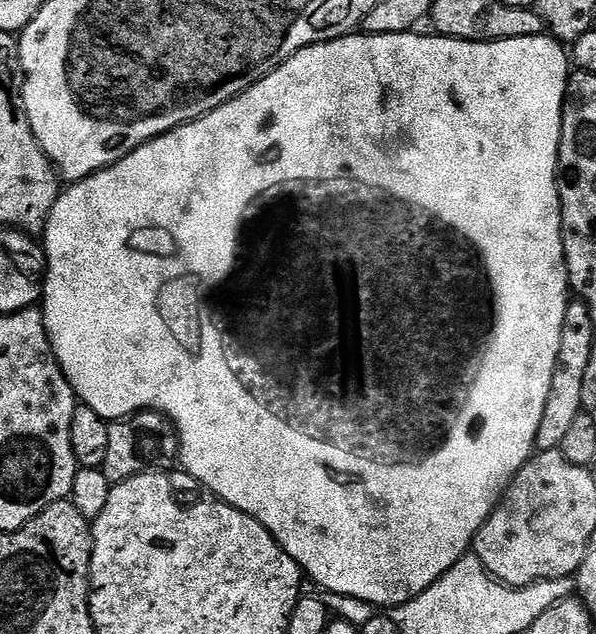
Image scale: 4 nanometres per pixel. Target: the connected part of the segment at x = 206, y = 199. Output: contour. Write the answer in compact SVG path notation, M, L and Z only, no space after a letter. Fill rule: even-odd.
M354 32L354 33L352 33L352 34L346 34L346 35L345 35L345 37L343 37L343 38L337 38L337 39L336 39L336 40L335 40L335 41L334 41L334 42L321 42L321 43L319 43L319 45L317 45L317 46L308 46L308 47L307 47L307 48L303 48L303 49L302 49L302 50L300 50L300 52L299 52L299 53L297 53L297 54L292 54L292 56L290 56L290 58L289 58L289 59L288 59L288 60L286 60L286 62L284 62L284 64L282 64L282 66L281 66L281 67L280 67L280 68L279 68L279 69L278 69L278 70L273 70L273 71L272 71L272 72L271 72L271 73L270 73L270 74L268 74L268 76L266 76L266 78L261 78L261 79L260 79L260 80L259 80L259 81L258 81L258 82L257 82L257 83L255 83L255 84L254 84L254 86L252 86L252 87L251 87L251 88L247 88L247 89L246 89L246 90L244 90L244 91L243 91L243 92L242 92L242 94L240 94L240 95L239 95L239 96L235 96L235 97L234 97L234 98L232 98L232 99L231 99L231 100L227 100L227 104L223 104L223 105L222 105L222 106L220 106L220 107L219 107L219 108L215 108L215 109L214 109L214 110L213 110L213 111L212 111L212 112L211 112L211 113L209 113L209 114L205 114L205 115L204 115L204 116L202 116L202 117L201 117L201 118L197 118L197 119L195 119L195 121L194 121L194 122L188 122L188 123L187 123L187 124L186 124L186 126L177 126L177 127L175 127L175 129L173 129L173 130L168 130L168 132L167 132L167 133L165 133L165 134L160 134L160 136L159 136L159 137L158 137L158 138L152 138L152 139L151 139L151 141L149 141L149 142L148 142L148 143L147 143L147 144L143 144L143 145L142 145L142 146L140 146L140 147L139 147L139 148L135 148L135 152L131 152L131 153L130 153L130 154L129 154L129 155L128 155L128 156L127 156L127 157L126 157L126 158L124 158L124 159L123 159L123 160L119 160L119 161L118 161L118 162L116 162L116 163L115 163L115 165L114 165L114 166L109 166L109 167L107 167L107 169L105 169L105 170L96 170L96 172L94 172L94 173L93 173L93 175L92 175L92 176L90 176L90 177L89 177L89 178L84 178L84 179L83 179L83 180L82 180L82 182L74 182L74 183L72 183L72 185L70 185L70 186L69 186L69 187L68 187L68 189L66 189L66 190L65 190L65 191L64 191L64 192L63 192L63 193L62 193L62 194L60 194L60 196L58 196L58 198L57 198L57 203L56 203L56 204L55 204L55 208L54 208L54 209L53 209L53 211L52 211L52 212L51 212L51 216L50 216L50 217L49 217L49 223L47 223L47 224L46 224L46 225L45 225L45 229L44 229L44 231L43 231L43 239L44 239L44 238L45 238L45 242L44 242L44 241L43 241L43 249L44 249L44 251L45 251L45 289L44 289L44 291L43 291L43 313L44 313L44 316L45 316L45 327L46 327L46 328L47 328L47 332L48 332L48 333L49 333L49 342L50 342L50 344L51 344L51 345L53 345L53 354L54 354L54 356L55 356L55 357L57 357L57 363L59 363L59 364L60 364L60 365L61 365L61 371L62 371L62 372L63 372L63 373L65 373L65 378L66 378L66 379L67 379L67 381L69 381L69 383L70 383L70 384L71 384L71 388L72 388L72 389L73 389L73 392L74 392L74 394L76 394L76 395L77 395L77 397L78 397L78 399L80 399L80 401L81 401L81 402L82 402L82 403L84 403L84 405L86 405L86 406L90 406L90 407L91 407L91 408L92 408L92 410L94 410L94 411L95 411L95 412L99 412L99 416L103 416L103 417L104 417L104 418L105 418L105 419L107 419L107 420L125 420L125 419L128 419L128 418L129 418L129 417L130 417L130 416L136 416L136 415L138 415L138 414L140 414L140 413L142 413L142 412L156 412L156 413L158 413L158 414L160 414L160 415L162 415L162 416L164 416L164 417L165 417L165 418L166 418L166 419L168 419L168 421L170 421L170 422L172 422L172 423L173 423L173 429L174 429L174 431L175 431L175 433L176 433L176 435L177 435L177 441L178 441L178 443L179 443L179 451L180 451L180 450L181 450L181 462L182 462L182 463L181 463L181 462L180 462L180 465L181 465L181 466L182 466L182 467L183 467L183 469L184 469L184 471L185 471L185 473L186 473L186 474L189 474L189 475L190 475L190 476L192 476L192 478L193 478L193 479L195 479L195 480L196 480L196 482L199 482L199 483L201 483L201 485L202 485L202 486L204 486L204 487L205 487L205 489L207 489L207 490L209 490L209 491L210 491L210 492L211 492L211 493L213 493L213 495L215 495L215 497L216 497L216 498L221 498L221 499L222 499L222 500L223 500L223 501L225 501L225 502L226 502L226 503L227 503L227 504L231 504L231 505L232 505L232 506L233 506L233 507L234 507L234 508L235 508L235 509L236 509L236 510L238 510L238 511L239 511L239 512L243 512L243 513L244 513L244 514L246 514L246 515L247 515L247 516L251 516L251 517L252 517L252 518L254 518L254 519L255 519L255 520L259 520L259 524L263 524L263 528L267 528L267 532L271 532L271 536L272 536L272 537L273 537L273 539L275 539L275 540L276 540L276 541L277 541L277 542L278 542L278 543L279 543L279 545L281 545L281 547L283 547L283 549L285 549L285 551L286 551L286 552L287 552L287 556L291 556L291 560L295 560L295 561L296 561L296 562L297 562L297 565L298 565L298 566L300 566L300 567L301 567L301 569L302 569L302 571L303 571L303 574L304 574L304 577L305 577L305 578L306 578L306 579L308 579L308 581L309 581L309 578L310 578L310 580L311 580L311 581L313 581L313 582L314 582L314 584L315 584L315 585L317 585L317 588L320 588L320 589L321 589L321 590L330 590L330 591L331 591L331 592L339 592L339 593L340 593L340 594L342 594L342 595L343 595L343 596L355 596L355 600L363 600L363 601L364 601L364 602L369 602L369 603L370 603L370 604L372 604L372 606L374 606L374 607L375 607L375 608L381 608L381 606L386 606L386 608L392 608L392 607L395 607L395 606L402 606L402 605L403 605L403 604L407 604L407 603L408 603L408 602L410 602L410 600L412 600L412 598L414 598L414 597L415 597L415 596L419 596L419 595L420 595L420 594L421 594L421 593L423 593L423 591L425 591L425 590L426 590L426 589L427 589L427 588L431 588L431 584L435 584L435 580L439 580L439 579L440 579L440 578L442 578L442 576L443 576L443 575L445 575L445 574L446 574L446 572L447 572L447 571L449 571L449 570L450 570L450 569L451 569L451 567L453 567L453 566L454 566L454 564L455 564L455 563L456 563L456 562L457 562L457 561L459 561L459 560L460 560L460 558L461 558L461 557L462 557L462 556L463 556L463 555L464 555L464 554L467 554L467 553L470 553L470 550L471 550L471 547L472 547L472 545L473 545L473 538L474 538L474 537L475 537L475 536L476 536L476 534L477 534L477 533L478 533L478 532L479 532L479 528L480 528L480 527L481 527L481 526L482 526L482 525L483 525L483 523L484 523L484 522L486 522L486 521L487 521L487 519L488 519L488 518L489 518L489 516L490 516L490 514L492 514L492 512L493 512L493 509L494 509L494 508L496 508L496 506L497 506L497 504L498 504L498 502L500 502L500 501L501 501L501 496L502 496L502 494L504 494L504 492L505 492L505 490L506 490L506 488L508 488L508 486L509 486L509 483L510 483L510 482L512 482L512 481L513 481L513 476L514 476L514 474L517 474L517 473L519 473L519 471L520 471L520 470L521 470L521 469L522 469L522 468L523 468L523 464L524 464L524 463L525 463L525 462L528 462L528 461L529 461L529 459L530 459L530 458L532 458L532 457L533 457L533 455L534 455L534 453L535 453L535 447L536 447L536 444L537 444L537 433L538 433L538 432L539 432L539 422L540 422L540 421L541 421L541 420L543 420L543 408L547 408L547 396L548 396L548 395L549 395L549 393L550 393L550 392L551 392L551 380L552 380L552 379L553 379L553 373L554 373L554 372L555 372L555 364L556 364L556 363L557 363L557 357L558 357L558 356L559 356L559 340L560 340L560 339L561 339L561 337L562 337L562 336L563 336L563 316L564 316L564 315L565 315L565 309L566 309L566 308L568 308L568 307L569 307L569 303L570 303L570 301L571 301L571 287L570 287L570 285L569 285L569 269L568 269L568 268L567 268L567 264L566 264L566 263L565 263L565 245L564 245L564 244L563 244L563 240L562 240L562 239L561 239L561 197L560 197L560 196L559 196L559 192L558 192L558 191L557 191L557 157L558 157L558 156L559 156L559 144L560 144L560 143L561 143L561 113L562 113L562 112L563 112L563 104L564 104L564 103L565 103L565 89L566 89L566 88L567 88L567 84L568 84L568 83L569 83L569 76L570 76L570 73L571 73L571 58L570 58L570 55L569 55L569 54L568 54L568 53L567 53L567 50L566 50L566 47L565 47L565 46L564 46L564 45L562 45L562 43L560 43L560 42L558 42L558 41L557 41L557 39L556 39L556 38L554 38L554 37L552 37L552 36L546 36L546 35L545 35L545 34L536 34L536 35L535 35L535 36L523 36L523 37L522 37L522 38L508 38L508 39L507 39L507 40L499 40L499 41L498 41L498 42L464 42L464 41L463 41L463 40L455 40L455 39L454 39L454 38L442 38L442 37L440 37L440 36L434 36L434 35L433 35L433 34L432 34L432 33L429 33L429 32L410 32L410 33L407 33L407 34L366 34L366 33L364 33L364 32Z

